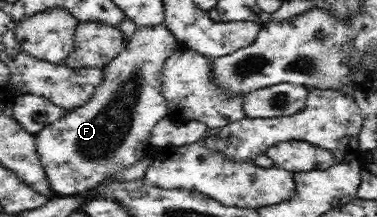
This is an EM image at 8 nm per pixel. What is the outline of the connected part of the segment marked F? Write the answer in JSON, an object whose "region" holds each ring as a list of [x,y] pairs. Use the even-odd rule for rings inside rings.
{"region":[[[165,21],[159,24],[136,25],[135,32],[124,38],[123,50],[100,69],[101,81],[95,85],[87,102],[69,111],[61,120],[47,124],[41,130],[34,132],[40,164],[53,195],[66,197],[86,193],[89,189],[94,189],[107,181],[123,166],[131,166],[141,157],[150,155],[146,145],[150,130],[162,116],[168,114],[167,100],[162,94],[162,73],[171,56],[182,48]]]}

